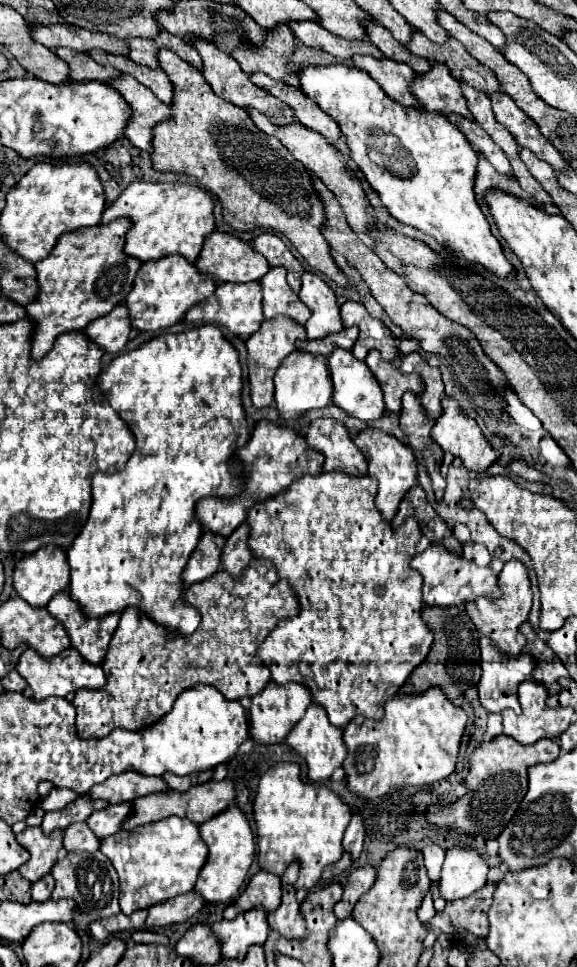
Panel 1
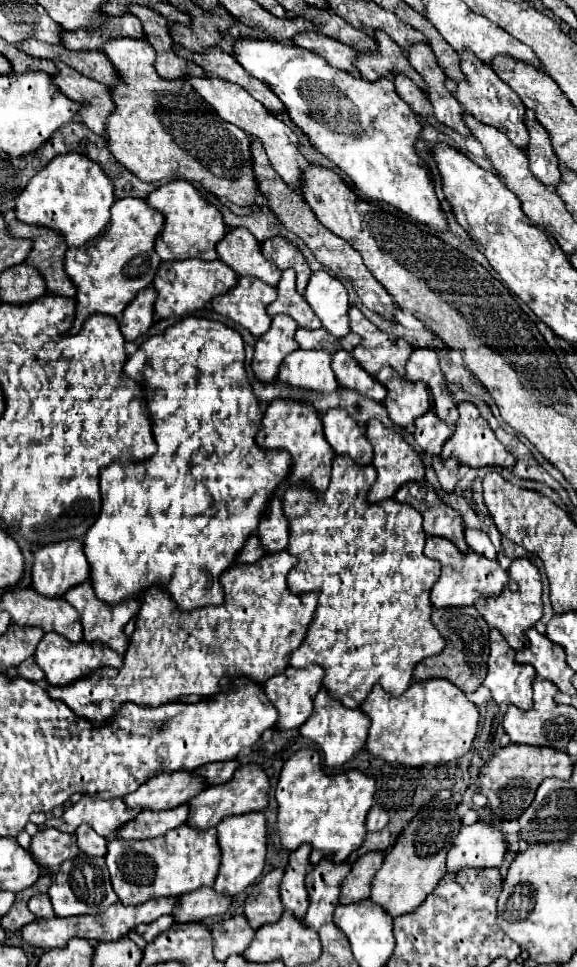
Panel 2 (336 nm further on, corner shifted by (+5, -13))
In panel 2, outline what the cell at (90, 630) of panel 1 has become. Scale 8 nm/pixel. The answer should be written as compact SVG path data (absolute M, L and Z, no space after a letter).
M85 582L83 586L75 586L75 590L69 590L65 596L63 596L81 616L81 626L83 626L83 640L85 642L101 642L105 644L107 648L115 650L119 656L125 654L127 650L127 636L125 636L125 624L137 614L139 610L139 602L137 600L127 600L127 602L121 602L119 606L107 606L105 602L99 602L95 598L95 592L91 590L91 582Z

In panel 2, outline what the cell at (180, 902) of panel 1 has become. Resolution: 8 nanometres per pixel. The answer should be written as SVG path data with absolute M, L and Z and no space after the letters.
M199 888L189 894L179 896L175 908L173 908L173 918L179 924L185 922L201 922L209 916L217 916L227 912L231 904L231 896L219 894L213 888Z

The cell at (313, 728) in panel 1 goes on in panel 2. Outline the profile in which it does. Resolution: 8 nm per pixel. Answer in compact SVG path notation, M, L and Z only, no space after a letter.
M319 690L319 694L315 696L313 714L299 728L299 732L321 748L325 766L329 770L335 770L335 768L341 768L345 762L349 762L363 748L363 742L367 738L367 726L371 724L367 722L367 716L361 710L347 710L345 706L339 706L339 702L335 702L327 694L327 690Z

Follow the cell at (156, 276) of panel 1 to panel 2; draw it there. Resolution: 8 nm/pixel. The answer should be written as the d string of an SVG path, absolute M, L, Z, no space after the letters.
M175 260L175 262L161 262L153 288L157 290L155 300L155 316L157 318L177 318L183 314L191 314L201 310L213 296L225 294L225 290L233 288L237 282L235 272L223 264L221 260L205 262L205 260Z

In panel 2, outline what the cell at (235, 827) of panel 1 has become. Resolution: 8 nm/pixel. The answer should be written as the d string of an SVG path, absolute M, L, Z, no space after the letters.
M249 812L249 814L225 818L217 824L217 840L221 846L221 866L219 866L219 874L213 884L213 890L219 894L235 896L263 874L265 854L267 854L265 816L261 812Z

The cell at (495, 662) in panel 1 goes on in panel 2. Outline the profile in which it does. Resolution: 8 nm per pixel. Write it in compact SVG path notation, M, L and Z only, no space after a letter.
M491 630L489 646L488 672L482 684L489 688L497 704L513 704L521 710L531 710L531 684L535 680L533 666L515 662L515 650L505 642L499 630Z

